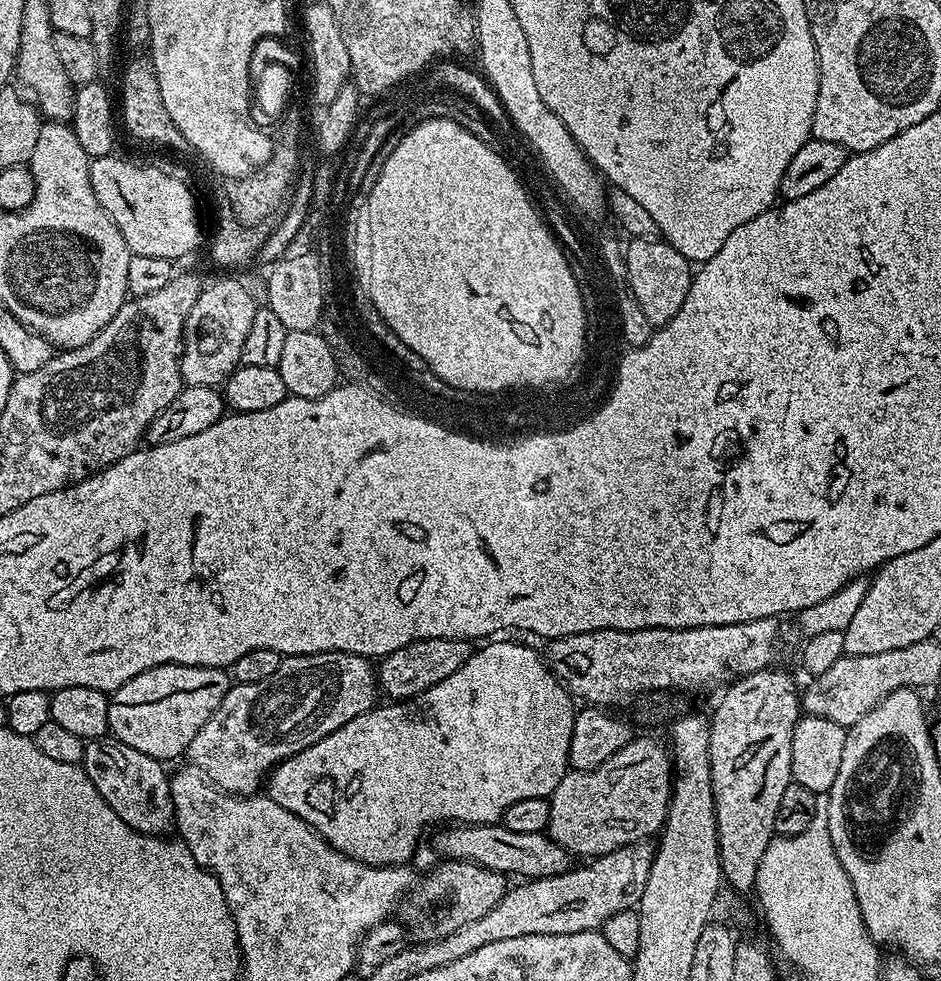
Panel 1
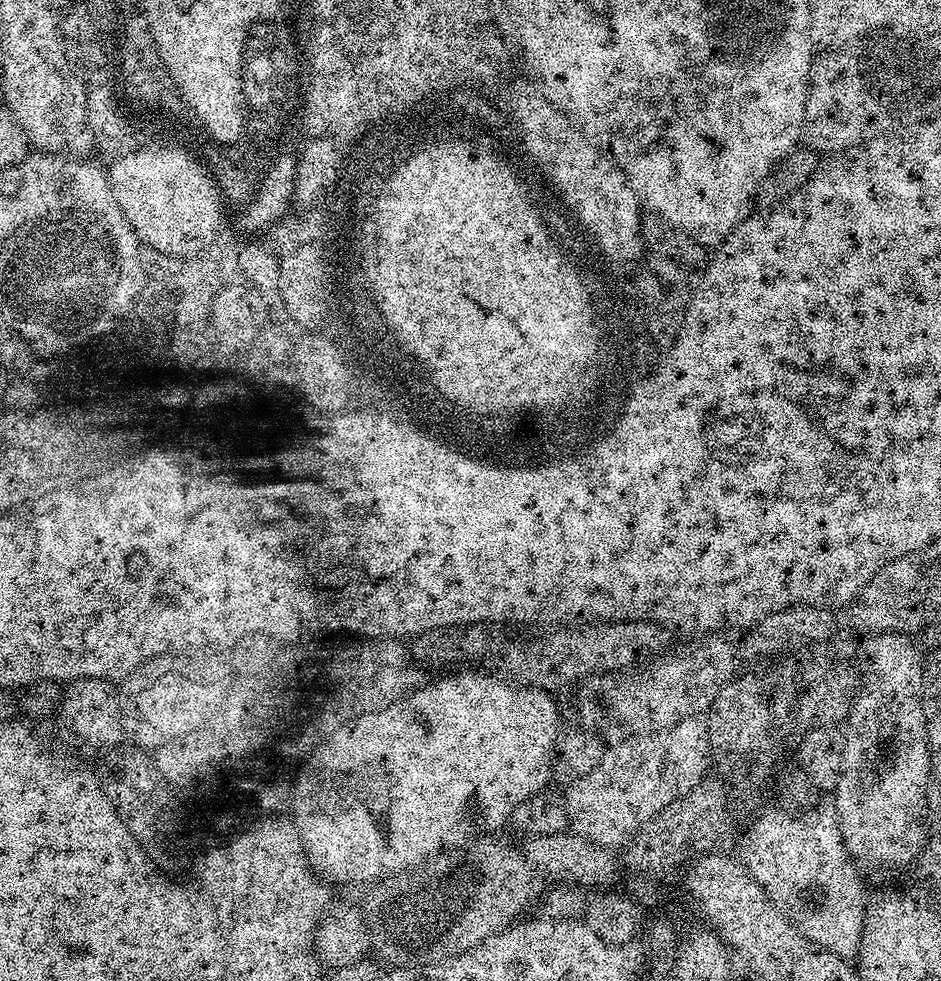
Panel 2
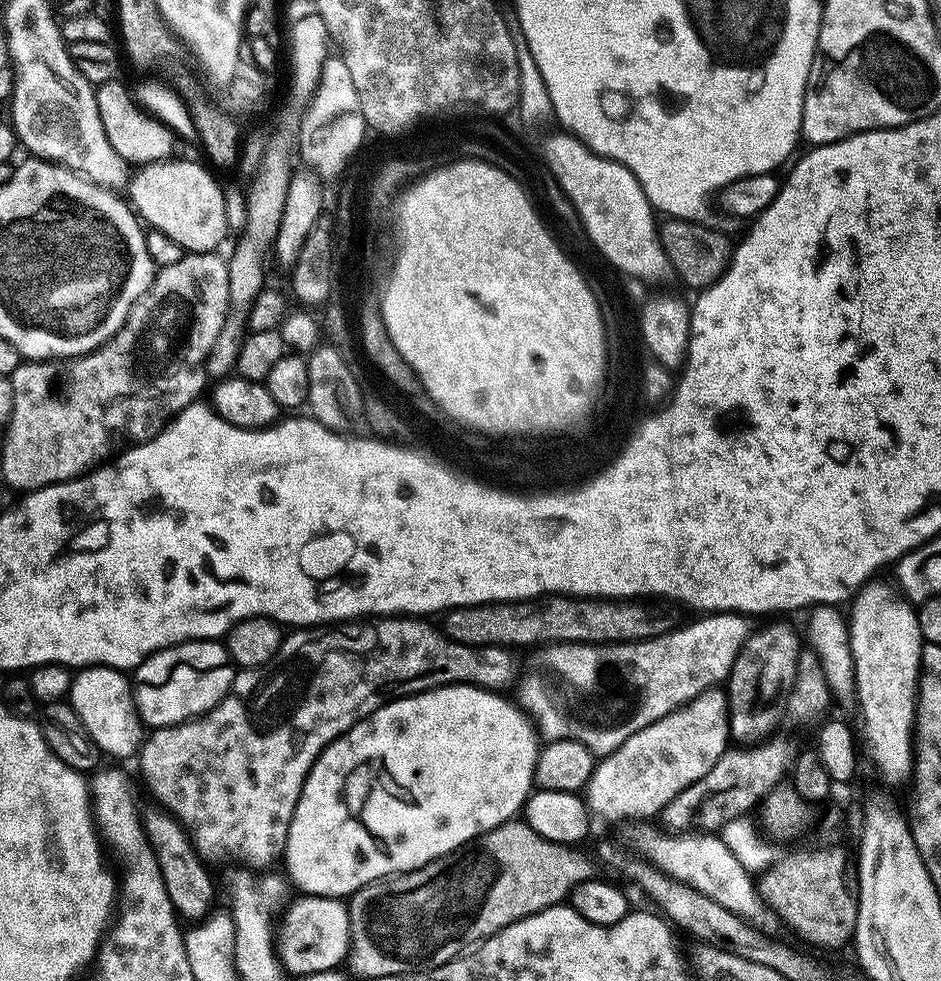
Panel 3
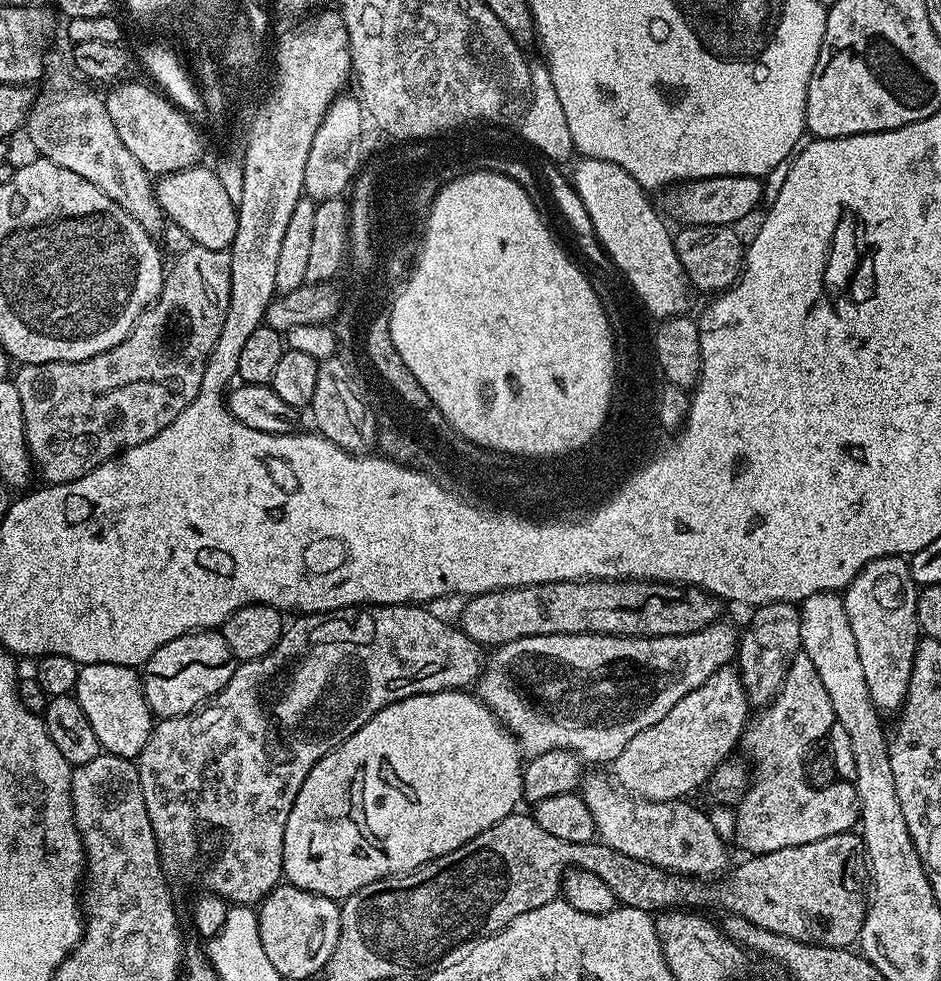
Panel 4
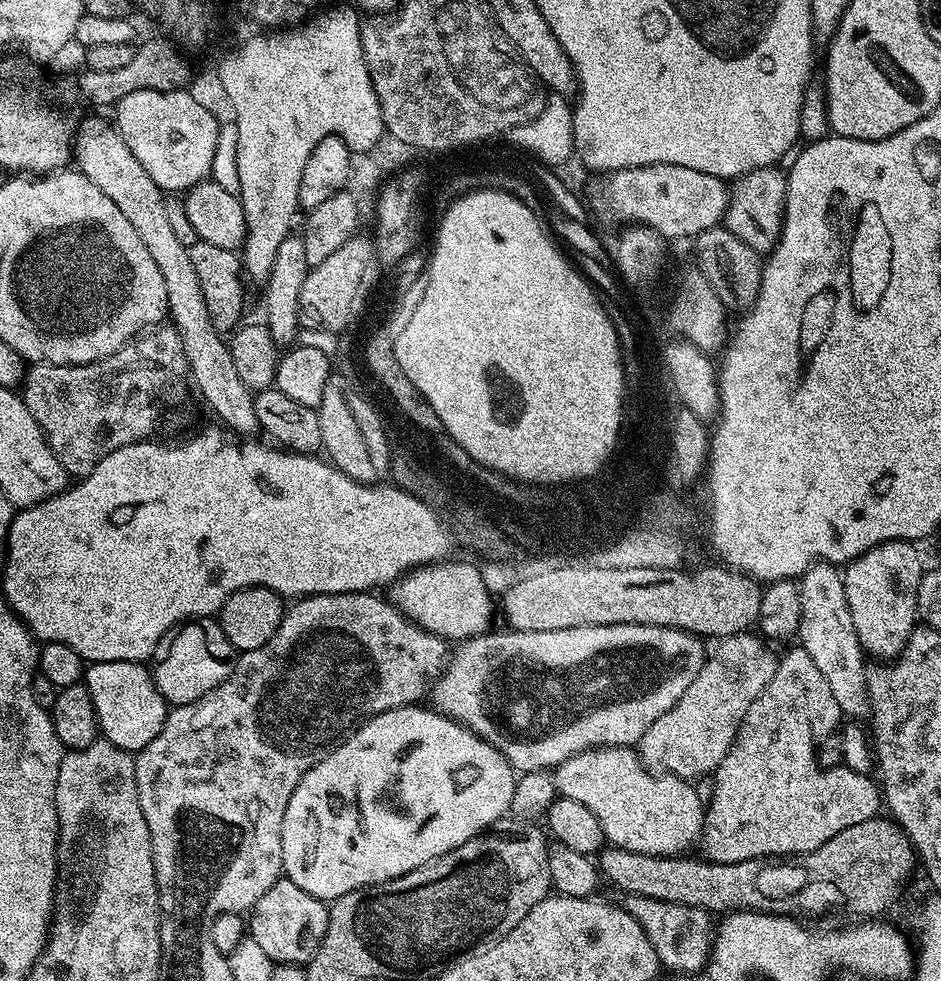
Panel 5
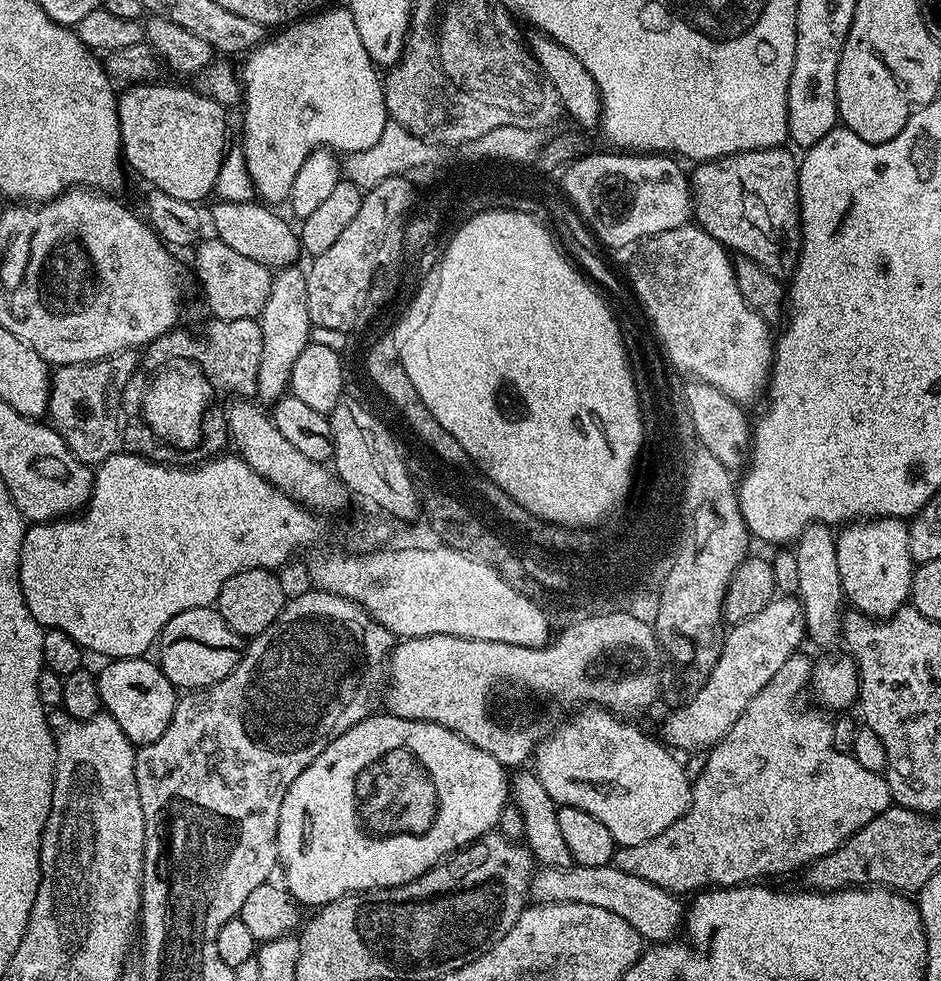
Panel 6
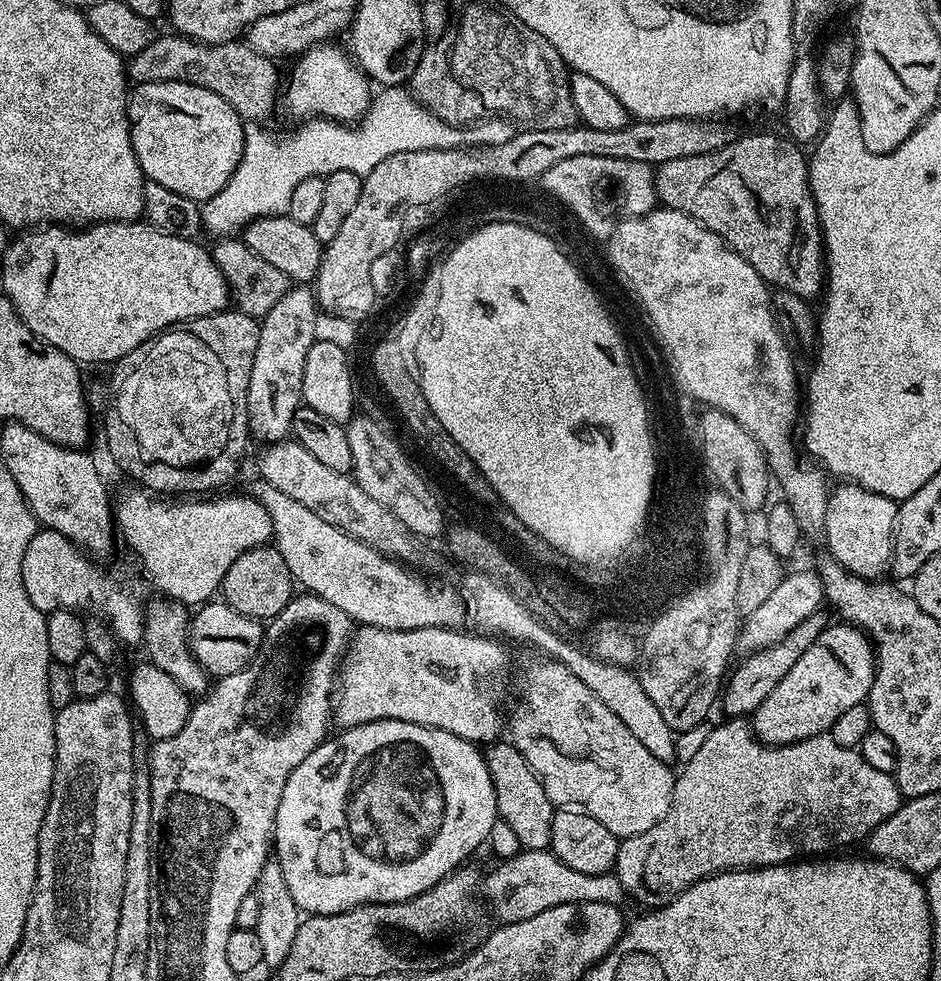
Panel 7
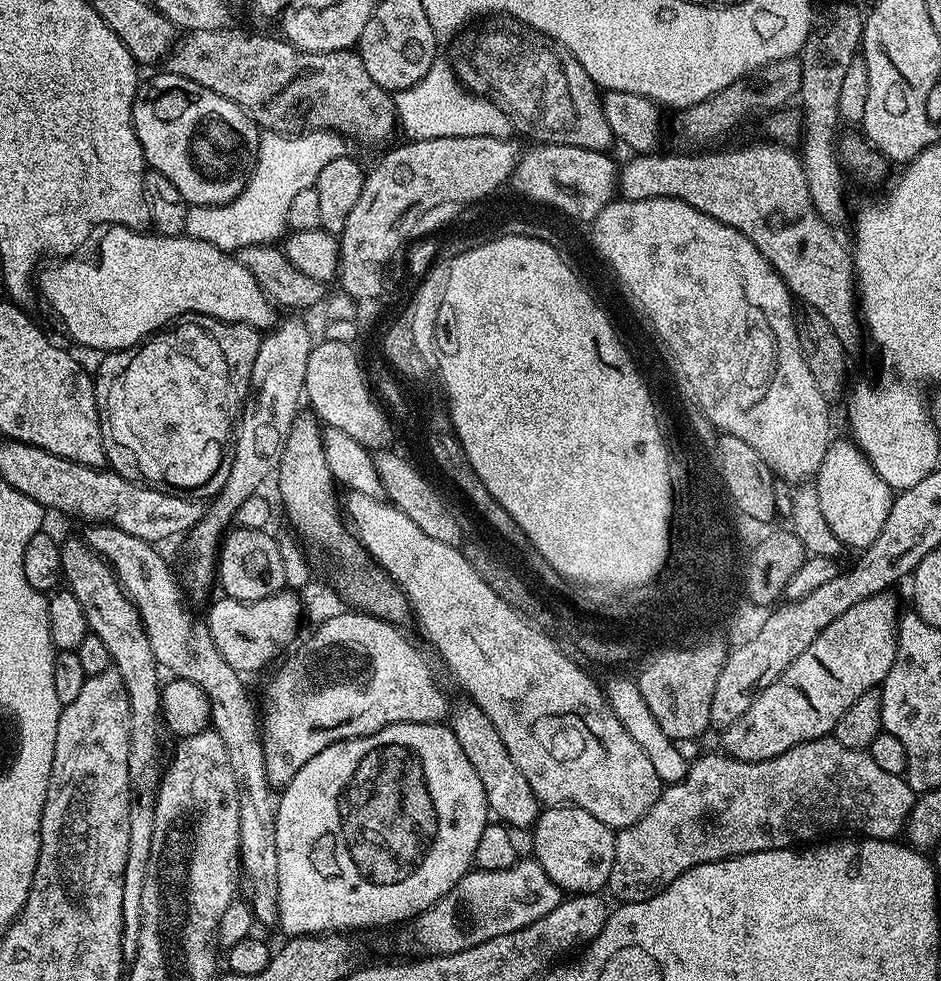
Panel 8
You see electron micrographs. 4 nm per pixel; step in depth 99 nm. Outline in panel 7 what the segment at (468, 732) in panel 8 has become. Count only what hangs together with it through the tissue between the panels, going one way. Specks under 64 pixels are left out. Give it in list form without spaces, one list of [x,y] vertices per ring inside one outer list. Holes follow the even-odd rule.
[[[493,742],[487,745],[484,761],[494,782],[497,817],[504,820],[506,826],[511,826],[514,834],[518,834],[521,849],[529,852],[547,849],[552,843],[554,806],[530,762],[526,762],[519,750],[508,742]]]

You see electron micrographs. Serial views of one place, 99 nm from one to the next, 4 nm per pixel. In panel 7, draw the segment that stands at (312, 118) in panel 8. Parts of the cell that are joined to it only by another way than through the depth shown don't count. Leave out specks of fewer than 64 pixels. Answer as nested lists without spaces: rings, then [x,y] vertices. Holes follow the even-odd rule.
[[[171,34],[172,36],[157,35],[150,42],[150,46],[146,46],[146,50],[138,50],[138,54],[134,54],[126,64],[128,79],[133,85],[145,84],[146,82],[186,82],[194,86],[202,86],[206,90],[210,90],[214,94],[218,94],[218,98],[222,98],[226,102],[230,102],[230,106],[240,119],[245,122],[260,122],[272,112],[276,100],[278,104],[278,89],[282,84],[282,76],[276,73],[278,68],[277,61],[271,60],[269,56],[263,56],[253,50],[246,42],[229,42],[227,44],[201,44],[199,40],[189,40],[187,36],[179,34]]]

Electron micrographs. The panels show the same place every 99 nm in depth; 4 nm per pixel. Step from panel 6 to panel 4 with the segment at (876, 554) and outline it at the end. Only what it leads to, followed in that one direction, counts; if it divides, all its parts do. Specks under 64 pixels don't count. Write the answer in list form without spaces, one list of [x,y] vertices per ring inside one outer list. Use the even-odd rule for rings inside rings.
[[[887,556],[886,558],[878,558],[874,562],[870,562],[848,583],[848,587],[843,589],[844,605],[846,606],[846,618],[850,618],[850,630],[854,630],[854,642],[858,642],[858,658],[862,662],[862,674],[866,674],[866,686],[870,689],[870,698],[874,702],[874,706],[881,712],[899,713],[904,707],[904,699],[908,693],[910,686],[910,674],[914,666],[914,658],[916,657],[916,646],[922,639],[920,624],[916,621],[916,597],[918,595],[918,585],[912,577],[911,563],[902,556]]]

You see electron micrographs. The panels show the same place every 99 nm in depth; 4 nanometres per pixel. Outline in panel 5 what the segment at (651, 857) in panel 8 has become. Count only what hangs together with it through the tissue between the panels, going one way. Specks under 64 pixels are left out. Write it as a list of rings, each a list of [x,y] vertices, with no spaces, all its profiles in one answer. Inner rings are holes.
[[[793,646],[785,656],[781,655],[777,659],[774,678],[770,678],[770,682],[766,682],[762,694],[758,694],[758,698],[754,698],[754,702],[750,702],[750,710],[746,710],[746,718],[742,718],[742,726],[738,730],[726,758],[722,758],[722,762],[716,768],[714,773],[716,781],[712,784],[712,801],[710,799],[707,801],[704,814],[704,830],[700,833],[698,841],[698,848],[704,851],[701,853],[707,859],[713,860],[715,864],[733,864],[734,862],[746,862],[747,860],[801,856],[810,850],[818,850],[818,846],[822,846],[822,842],[830,842],[830,838],[834,838],[834,834],[838,834],[841,830],[847,830],[849,826],[858,826],[858,822],[873,819],[879,813],[876,811],[882,808],[882,792],[877,781],[871,775],[863,776],[843,766],[839,768],[822,768],[819,760],[816,759],[818,741],[822,737],[829,736],[830,733],[837,731],[841,724],[842,713],[838,701],[834,698],[834,693],[830,690],[830,685],[826,682],[826,678],[818,670],[817,664],[810,659],[810,654],[806,654],[804,648]]]

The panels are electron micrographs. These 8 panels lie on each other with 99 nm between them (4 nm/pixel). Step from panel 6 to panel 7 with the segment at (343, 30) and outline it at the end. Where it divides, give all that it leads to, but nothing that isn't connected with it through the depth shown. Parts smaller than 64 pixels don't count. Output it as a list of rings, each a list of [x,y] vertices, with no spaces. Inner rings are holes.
[[[325,42],[309,48],[301,53],[295,64],[290,78],[286,80],[282,100],[286,102],[289,112],[300,118],[329,119],[339,123],[359,121],[371,104],[371,83],[353,59],[338,45]]]

